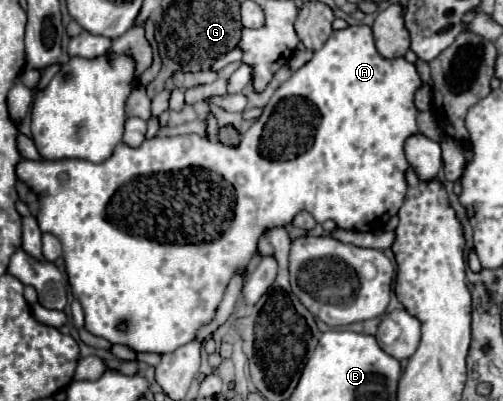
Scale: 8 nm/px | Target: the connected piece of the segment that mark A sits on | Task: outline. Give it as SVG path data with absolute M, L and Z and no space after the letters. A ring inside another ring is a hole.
M367 25L345 27L341 31L333 31L329 41L319 51L313 53L311 61L305 63L299 71L295 71L291 79L275 91L275 95L263 109L263 115L255 121L255 125L247 129L247 133L241 137L241 145L237 147L223 145L217 139L205 139L199 135L177 135L177 137L153 137L149 141L143 141L141 147L129 147L125 143L119 143L113 155L103 163L91 163L83 159L61 159L61 161L27 161L25 159L21 161L17 165L17 177L25 181L41 197L41 209L37 215L37 223L41 231L49 231L57 235L63 243L65 273L69 277L73 297L77 297L83 305L85 329L97 337L107 339L109 343L127 345L133 351L159 353L159 355L171 353L177 347L189 343L189 339L193 339L193 335L197 335L197 331L205 327L205 323L213 321L213 315L217 313L217 307L223 299L229 279L233 279L237 271L249 265L249 259L257 251L257 239L267 227L287 225L293 221L297 211L305 209L315 217L317 223L333 219L337 227L341 229L371 231L371 233L379 231L393 215L397 215L405 199L405 193L407 193L405 171L409 163L403 153L403 143L409 135L417 131L417 123L415 123L417 109L413 105L413 95L419 85L421 85L421 79L419 79L415 65L407 63L405 59L387 61L377 53L371 27ZM61 175L65 175L67 179L63 181ZM123 319L131 323L131 329L125 333L117 331L117 325Z

